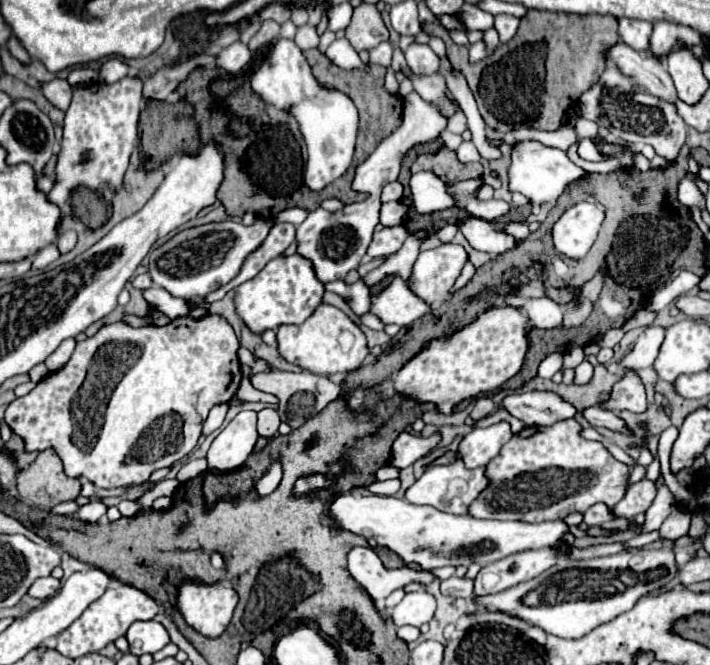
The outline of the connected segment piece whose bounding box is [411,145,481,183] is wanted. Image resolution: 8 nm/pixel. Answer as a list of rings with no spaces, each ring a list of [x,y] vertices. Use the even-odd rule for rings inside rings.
[[[443,145],[437,153],[419,155],[411,167],[411,173],[417,173],[417,171],[433,171],[441,179],[447,179],[453,183],[461,179],[479,177],[481,165],[479,163],[461,163],[457,159],[457,153]]]

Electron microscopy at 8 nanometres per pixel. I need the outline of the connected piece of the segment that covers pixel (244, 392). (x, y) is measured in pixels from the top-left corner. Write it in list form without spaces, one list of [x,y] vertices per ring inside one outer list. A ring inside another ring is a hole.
[[[241,365],[242,380],[237,390],[237,397],[245,402],[262,402],[270,404],[278,404],[279,400],[274,395],[259,391],[252,387],[249,375],[251,369],[247,365]]]

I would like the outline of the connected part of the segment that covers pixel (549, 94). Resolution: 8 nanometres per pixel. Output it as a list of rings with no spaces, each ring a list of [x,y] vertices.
[[[529,9],[527,15],[521,19],[521,25],[511,39],[511,43],[501,43],[493,53],[489,53],[483,61],[469,63],[467,47],[457,45],[451,41],[449,33],[437,25],[437,23],[425,23],[423,29],[429,35],[441,37],[447,45],[447,59],[451,61],[453,69],[463,73],[469,89],[473,91],[479,111],[489,127],[495,131],[507,133],[507,127],[529,127],[529,129],[541,129],[541,131],[557,131],[561,125],[561,119],[573,109],[579,101],[579,97],[599,81],[603,69],[605,69],[605,51],[611,47],[617,37],[617,19],[611,15],[573,15],[573,13],[551,13],[551,11],[535,11]]]

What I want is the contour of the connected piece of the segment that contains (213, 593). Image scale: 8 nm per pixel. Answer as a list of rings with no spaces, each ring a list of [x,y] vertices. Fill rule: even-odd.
[[[187,579],[178,588],[177,608],[188,625],[195,631],[199,631],[201,635],[209,637],[209,639],[215,639],[215,637],[223,635],[223,631],[231,623],[237,601],[239,601],[237,591],[233,589],[231,581],[227,581],[227,579],[225,581],[215,581],[215,583],[201,583],[201,585],[195,585],[193,581]]]

